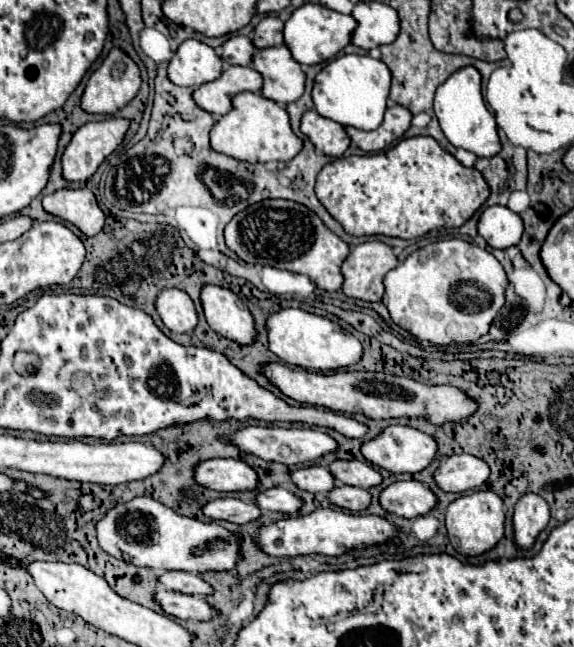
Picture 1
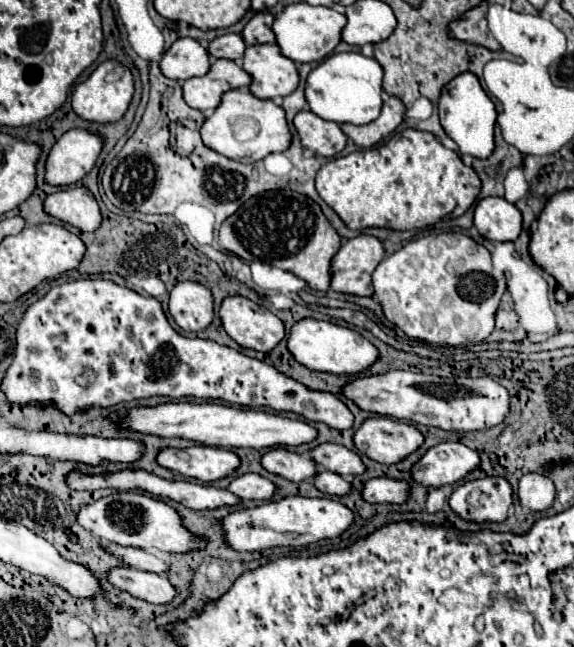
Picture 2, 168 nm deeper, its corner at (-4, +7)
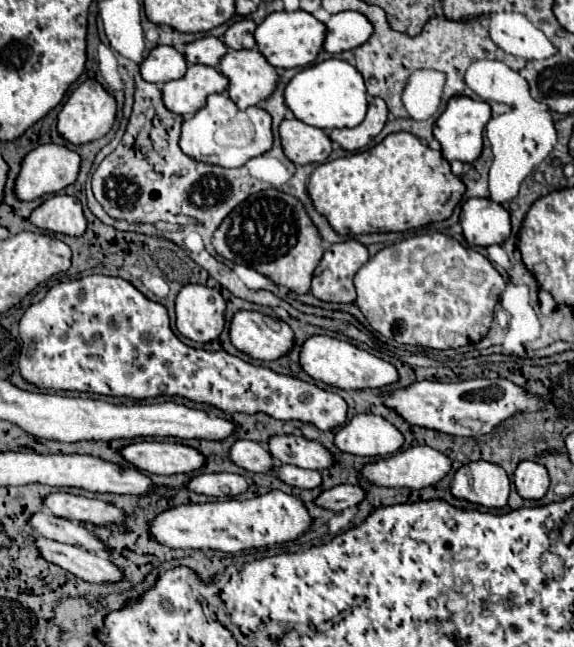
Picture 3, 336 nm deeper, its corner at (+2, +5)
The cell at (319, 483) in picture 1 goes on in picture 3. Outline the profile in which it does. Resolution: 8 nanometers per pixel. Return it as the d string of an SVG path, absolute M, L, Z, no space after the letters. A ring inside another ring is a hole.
M235 441L231 447L231 459L235 465L251 471L251 473L269 473L275 469L275 459L269 455L269 449L255 441Z

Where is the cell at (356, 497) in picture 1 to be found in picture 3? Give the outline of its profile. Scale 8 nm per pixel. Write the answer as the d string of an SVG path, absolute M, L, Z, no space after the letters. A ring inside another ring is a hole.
M279 465L275 469L281 477L281 481L285 481L291 487L299 487L299 489L315 489L323 483L323 477L319 471L311 471L311 469L301 469L301 467L293 467L293 465Z

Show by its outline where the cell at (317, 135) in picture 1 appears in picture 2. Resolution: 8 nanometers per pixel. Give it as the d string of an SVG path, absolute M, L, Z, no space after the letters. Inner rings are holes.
M299 111L293 119L293 125L299 133L301 145L319 157L335 157L347 143L347 135L337 123L325 121L311 111Z

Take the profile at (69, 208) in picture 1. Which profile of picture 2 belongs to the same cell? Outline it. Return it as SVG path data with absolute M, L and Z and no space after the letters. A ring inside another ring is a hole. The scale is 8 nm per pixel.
M87 187L61 189L45 199L43 209L47 215L81 231L95 231L101 225L99 205Z

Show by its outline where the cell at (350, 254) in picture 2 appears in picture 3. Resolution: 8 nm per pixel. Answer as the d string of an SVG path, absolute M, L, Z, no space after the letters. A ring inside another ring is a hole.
M357 239L331 245L313 273L311 295L321 301L353 303L357 299L353 275L369 261L369 251Z

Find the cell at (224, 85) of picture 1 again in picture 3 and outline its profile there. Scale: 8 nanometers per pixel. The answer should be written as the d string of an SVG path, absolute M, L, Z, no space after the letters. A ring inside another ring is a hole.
M189 65L185 77L167 81L161 91L169 111L177 115L193 115L205 105L205 99L211 93L225 93L227 87L229 79L225 79L217 67Z

